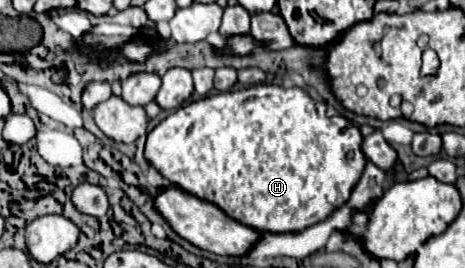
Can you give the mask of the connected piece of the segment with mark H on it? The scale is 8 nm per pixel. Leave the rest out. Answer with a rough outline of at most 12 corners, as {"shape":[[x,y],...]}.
{"shape":[[303,88],[183,104],[145,158],[257,232],[349,200],[359,128]]}

